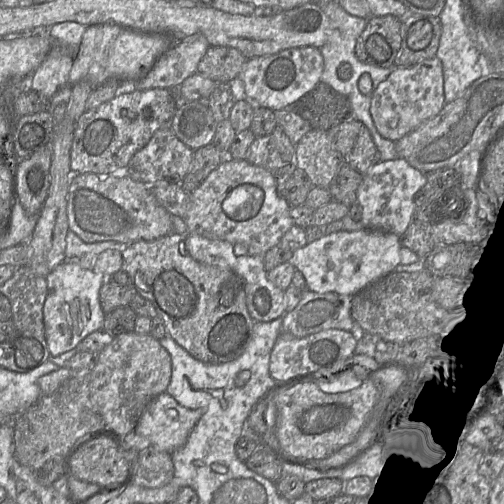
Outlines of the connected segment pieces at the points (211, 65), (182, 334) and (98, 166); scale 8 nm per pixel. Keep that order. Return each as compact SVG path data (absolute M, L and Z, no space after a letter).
M210 46L198 64L197 73L217 83L229 83L239 76L247 60L235 48Z
M172 232L153 240L128 244L121 252L130 287L150 301L172 337L192 357L208 364L237 359L250 342L255 320L246 303L243 279L229 267L204 264L187 251L184 234Z
M180 87L173 91L167 88L136 89L120 91L110 101L86 110L75 121L70 152L74 174L113 173L117 169L124 169L157 130L170 127L181 100Z

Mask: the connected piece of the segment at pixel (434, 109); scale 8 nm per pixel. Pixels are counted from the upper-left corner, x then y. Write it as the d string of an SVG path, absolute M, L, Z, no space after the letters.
M434 57L410 67L389 69L392 70L390 75L374 90L369 74L360 77L358 88L362 94L372 94L370 114L378 133L396 142L436 116L443 108L443 67L441 61Z

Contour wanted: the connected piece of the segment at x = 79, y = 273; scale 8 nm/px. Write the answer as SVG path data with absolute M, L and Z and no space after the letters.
M63 262L46 276L47 296L43 306L45 338L51 356L58 356L77 347L89 334L103 330L105 313L99 291L107 277L77 264Z

